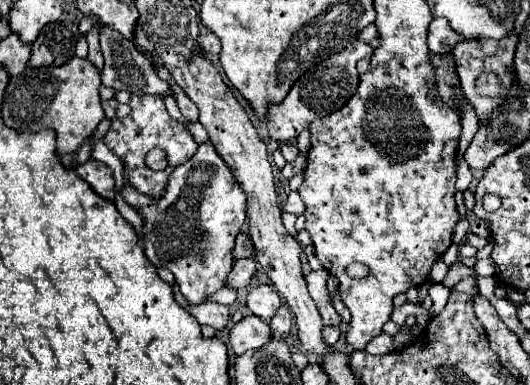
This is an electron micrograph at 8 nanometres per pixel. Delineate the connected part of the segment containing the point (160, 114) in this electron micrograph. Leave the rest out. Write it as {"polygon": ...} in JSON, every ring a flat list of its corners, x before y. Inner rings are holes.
{"polygon":[[130,96,130,114,126,118,112,120,112,126,104,136,104,144,122,160,124,180,128,184,134,184,138,192,144,192,154,200,158,200,158,196,164,194,164,188,168,186,168,176,172,174,172,170,184,164,184,160,190,160,198,148,188,128,168,116,162,96],[156,146,164,148,168,154,168,168,162,172,154,172,144,164,144,156,148,154,148,150]]}

